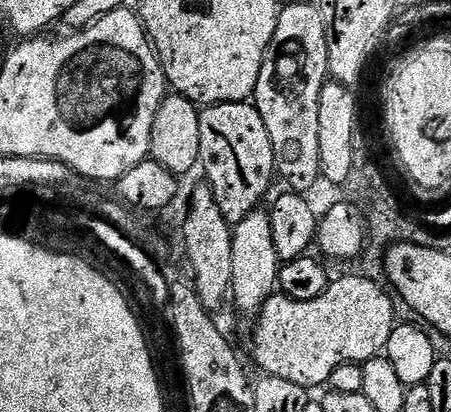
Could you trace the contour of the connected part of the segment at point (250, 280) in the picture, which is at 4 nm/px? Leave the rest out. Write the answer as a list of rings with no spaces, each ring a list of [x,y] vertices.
[[[258,210],[247,214],[243,222],[232,225],[231,304],[249,318],[256,317],[270,296],[278,291],[277,275],[281,273],[283,261],[275,250],[275,234],[271,234],[269,217],[268,211]]]

